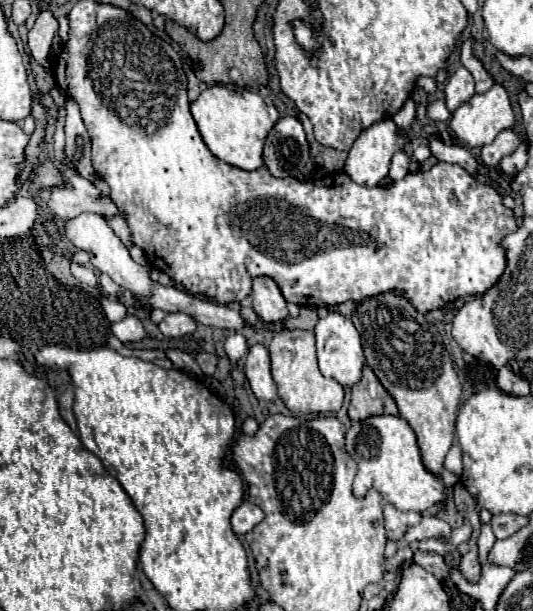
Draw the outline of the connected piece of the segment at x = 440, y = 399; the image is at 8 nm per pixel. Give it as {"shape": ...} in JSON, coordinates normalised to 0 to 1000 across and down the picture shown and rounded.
{"shape":[[[728,476],[702,486],[690,486],[672,496],[668,509],[660,512],[660,529],[679,552],[679,568],[687,581],[687,597],[705,610],[720,637],[739,650],[750,679],[769,692],[784,715],[784,728],[792,738],[792,755],[799,768],[814,771],[818,777],[833,777],[833,745],[841,741],[852,722],[852,689],[863,663],[863,624],[848,601],[848,588],[829,565],[829,548],[814,532],[807,532],[803,519],[777,506],[777,499],[758,486],[754,476]]]}

